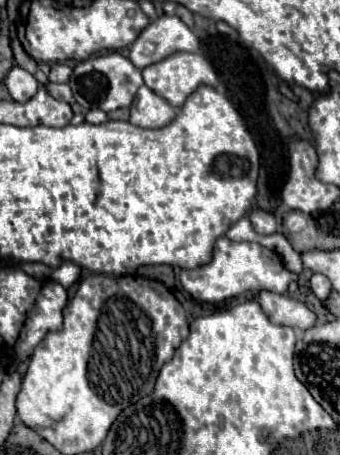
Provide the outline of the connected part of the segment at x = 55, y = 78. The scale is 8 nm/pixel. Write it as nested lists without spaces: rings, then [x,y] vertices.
[[[55,64],[51,66],[51,72],[49,72],[49,80],[51,82],[67,82],[73,74],[73,68],[67,66],[67,64]]]

